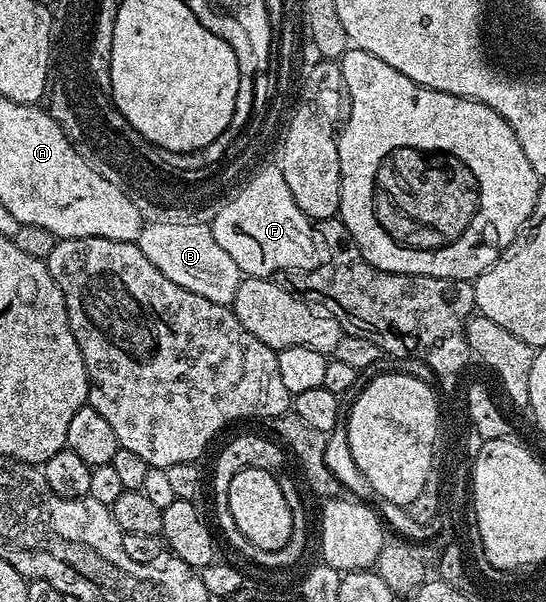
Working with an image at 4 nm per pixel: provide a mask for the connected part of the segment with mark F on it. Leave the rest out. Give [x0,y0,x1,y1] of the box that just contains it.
[211,170,318,278]

